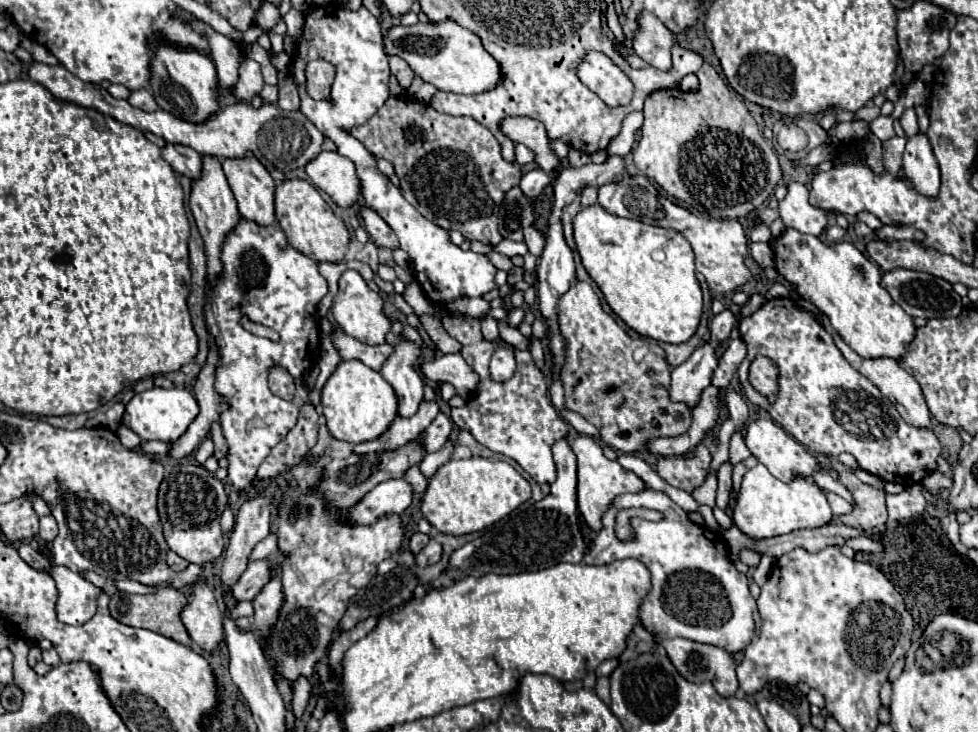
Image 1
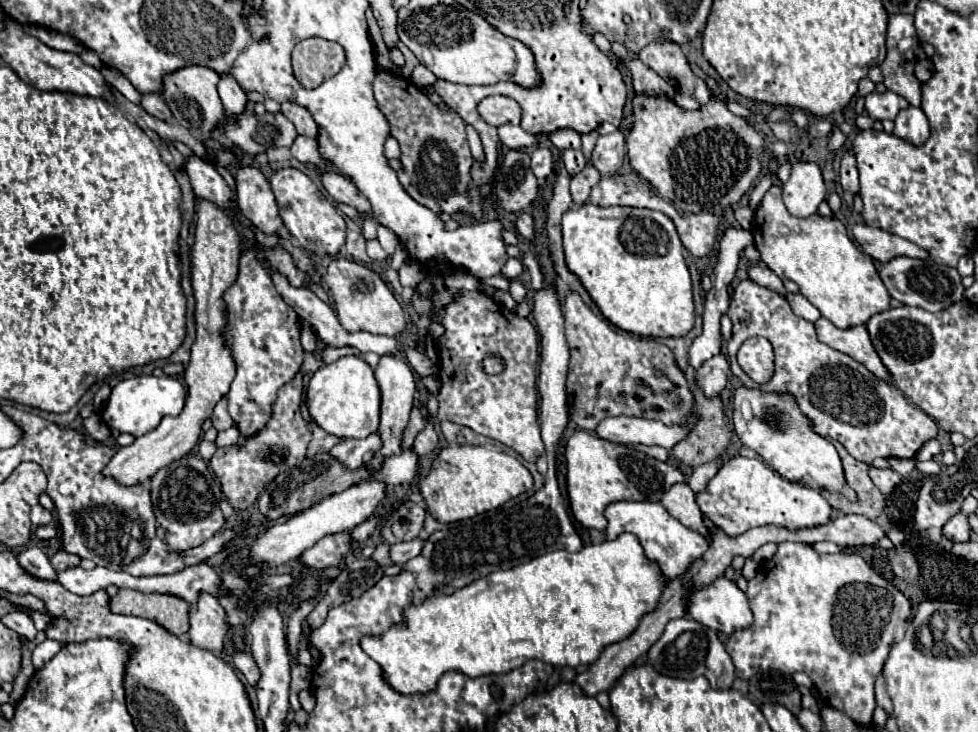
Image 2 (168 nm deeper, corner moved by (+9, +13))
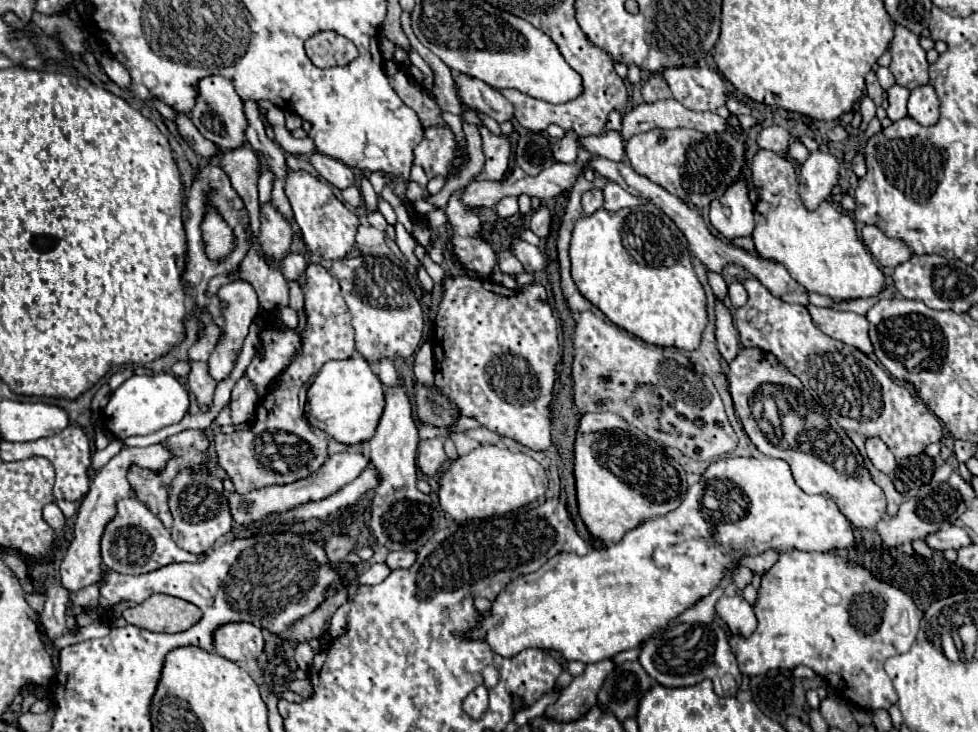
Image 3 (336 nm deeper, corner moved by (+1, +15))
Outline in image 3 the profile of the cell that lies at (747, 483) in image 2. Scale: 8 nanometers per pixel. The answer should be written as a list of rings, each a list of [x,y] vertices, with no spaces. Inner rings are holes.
[[[753,456],[751,458],[725,458],[725,460],[713,462],[703,472],[701,480],[687,490],[687,496],[683,498],[681,506],[677,510],[669,512],[667,516],[647,518],[647,520],[639,522],[639,526],[635,526],[633,530],[625,532],[623,540],[617,542],[617,544],[611,544],[611,546],[601,548],[601,550],[591,550],[585,556],[579,556],[575,552],[561,552],[561,554],[549,558],[539,570],[511,580],[497,594],[497,598],[491,602],[491,608],[487,612],[479,614],[479,620],[467,632],[467,638],[471,638],[471,640],[479,640],[479,638],[481,640],[487,640],[487,644],[491,646],[491,650],[495,654],[503,656],[503,658],[513,658],[521,650],[527,650],[527,648],[539,648],[539,650],[555,650],[555,652],[561,652],[567,662],[579,660],[583,664],[593,664],[593,662],[601,662],[605,658],[613,658],[615,654],[619,654],[623,650],[631,650],[639,642],[643,642],[645,638],[649,638],[653,632],[665,628],[669,624],[669,620],[673,620],[677,614],[681,614],[683,610],[691,608],[697,600],[701,600],[703,596],[707,596],[721,582],[721,578],[725,576],[725,572],[727,570],[733,570],[737,566],[735,560],[741,554],[759,554],[759,552],[765,552],[769,548],[773,548],[777,552],[785,552],[789,548],[801,548],[801,550],[807,550],[807,552],[811,552],[811,550],[815,550],[815,552],[829,552],[833,548],[849,548],[851,544],[853,544],[853,530],[851,530],[851,524],[847,522],[847,518],[841,514],[839,506],[833,500],[825,498],[825,496],[819,496],[819,494],[817,496],[809,496],[809,494],[805,494],[795,484],[789,466],[783,460],[767,458],[767,456],[757,456],[757,458],[753,458]]]

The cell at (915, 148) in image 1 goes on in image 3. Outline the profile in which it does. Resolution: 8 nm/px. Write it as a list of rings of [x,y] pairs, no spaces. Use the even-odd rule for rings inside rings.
[[[921,86],[911,92],[907,104],[909,116],[921,126],[933,126],[939,120],[939,100],[931,86]]]

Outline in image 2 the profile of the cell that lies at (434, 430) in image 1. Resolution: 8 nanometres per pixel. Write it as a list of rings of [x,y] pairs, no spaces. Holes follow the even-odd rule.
[[[427,422],[425,430],[417,434],[415,444],[413,444],[413,452],[421,458],[421,456],[429,456],[433,450],[437,448],[437,432],[433,430],[433,426]]]

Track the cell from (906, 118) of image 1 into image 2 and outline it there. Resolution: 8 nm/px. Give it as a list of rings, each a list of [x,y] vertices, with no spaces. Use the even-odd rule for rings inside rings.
[[[885,90],[885,92],[873,92],[865,98],[865,108],[869,110],[869,116],[873,120],[895,120],[899,110],[907,108],[909,102],[899,94]]]

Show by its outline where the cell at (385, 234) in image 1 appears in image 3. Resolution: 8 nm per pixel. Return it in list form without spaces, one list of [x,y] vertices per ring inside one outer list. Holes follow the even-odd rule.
[[[313,154],[311,160],[309,160],[315,170],[319,172],[321,178],[325,178],[329,184],[337,186],[339,190],[345,190],[349,186],[355,186],[355,176],[353,176],[353,170],[345,164],[341,164],[339,160],[333,160],[329,156],[323,156],[323,154]]]

